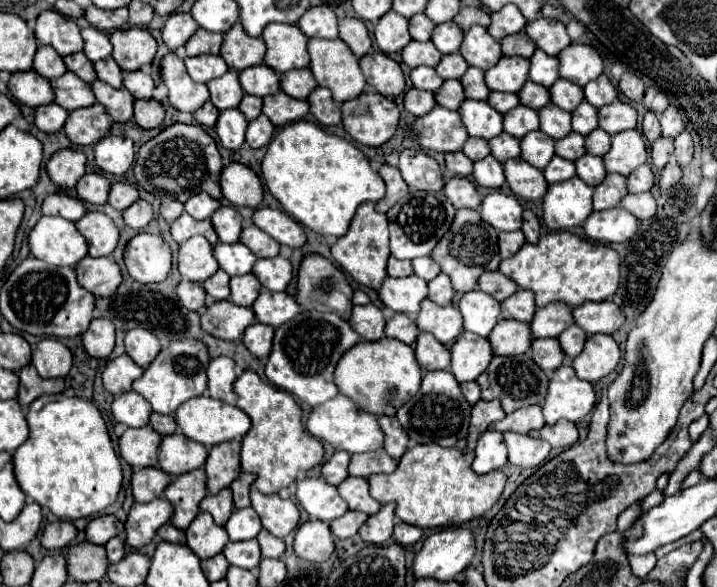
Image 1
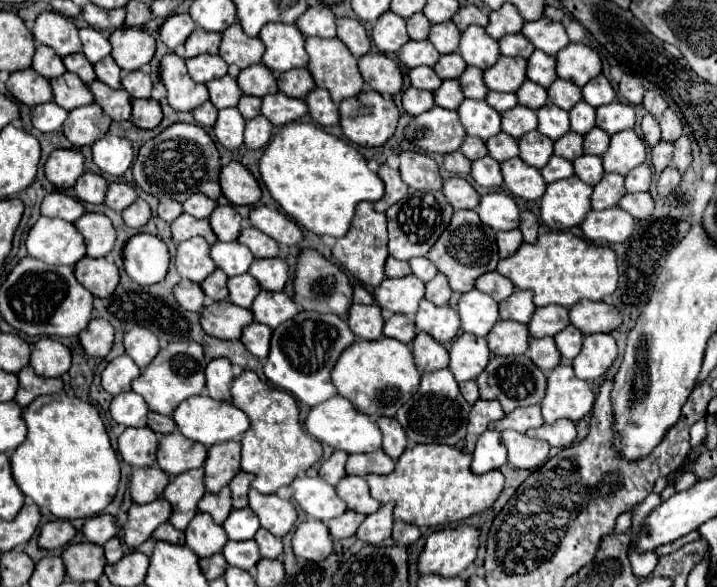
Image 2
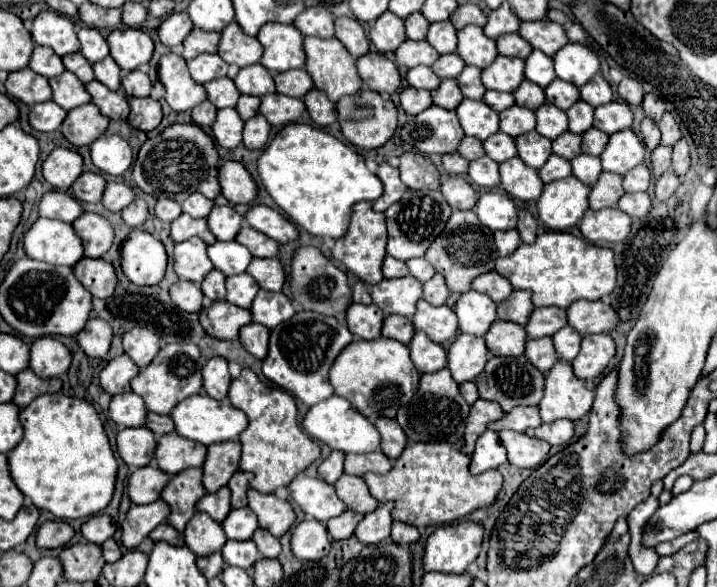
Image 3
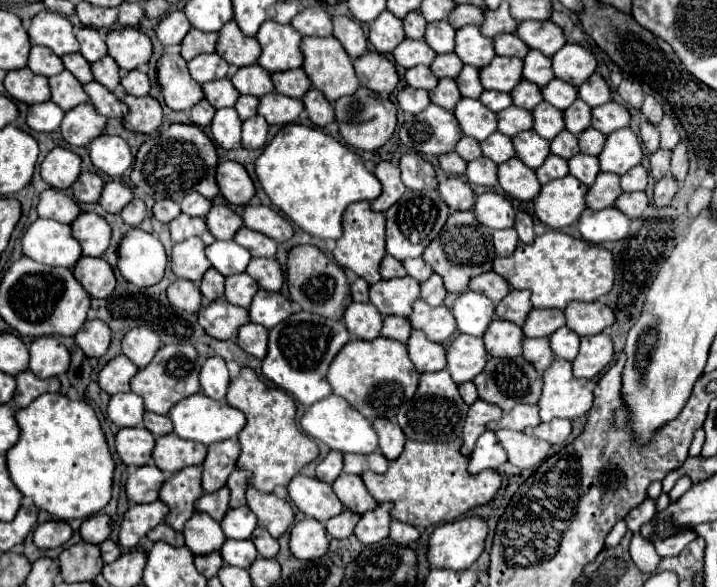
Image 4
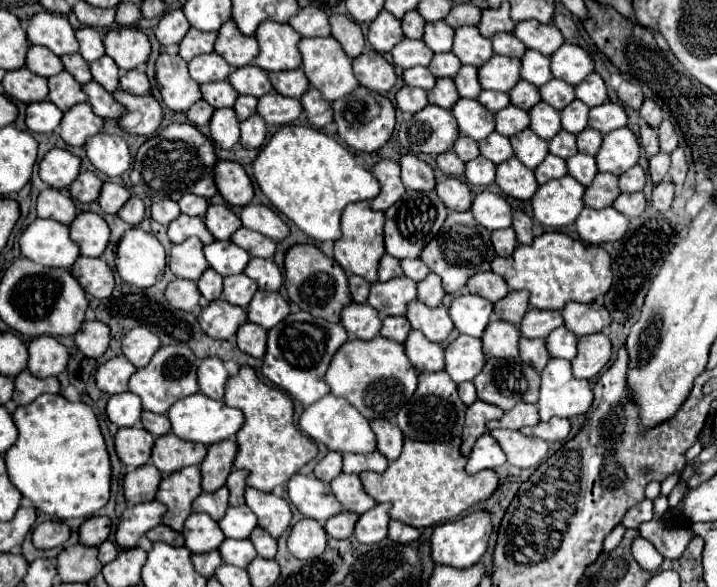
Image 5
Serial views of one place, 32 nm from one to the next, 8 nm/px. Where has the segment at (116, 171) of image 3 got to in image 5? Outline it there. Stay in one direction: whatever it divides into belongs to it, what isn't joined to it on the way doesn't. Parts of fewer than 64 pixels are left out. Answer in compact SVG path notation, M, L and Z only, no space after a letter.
M102 132L92 136L84 148L94 168L110 178L122 176L132 164L128 144L120 136L110 136Z

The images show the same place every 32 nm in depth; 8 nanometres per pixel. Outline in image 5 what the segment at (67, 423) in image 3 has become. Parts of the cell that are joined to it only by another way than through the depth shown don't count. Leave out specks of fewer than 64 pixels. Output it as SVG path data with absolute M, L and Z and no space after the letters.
M42 394L32 404L16 408L12 414L18 426L18 440L6 452L6 466L12 484L22 492L22 496L30 498L36 508L42 512L56 516L60 520L68 518L90 518L102 506L106 506L110 498L110 456L104 444L104 436L100 432L100 424L92 408L84 402L70 402L60 394Z

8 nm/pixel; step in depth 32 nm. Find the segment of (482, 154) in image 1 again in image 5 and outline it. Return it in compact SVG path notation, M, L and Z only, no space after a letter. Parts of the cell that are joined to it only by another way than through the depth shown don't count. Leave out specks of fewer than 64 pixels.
M460 136L458 142L454 144L454 152L460 156L460 160L464 162L470 162L474 158L480 156L480 150L478 150L478 142L472 140L472 138L466 138L466 136Z

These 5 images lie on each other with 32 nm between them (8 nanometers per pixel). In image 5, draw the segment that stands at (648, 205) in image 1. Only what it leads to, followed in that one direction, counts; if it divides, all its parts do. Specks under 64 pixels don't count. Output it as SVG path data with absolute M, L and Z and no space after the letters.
M632 192L632 194L620 194L616 200L614 200L614 208L620 210L624 216L628 218L636 218L644 212L646 208L646 196L642 192Z

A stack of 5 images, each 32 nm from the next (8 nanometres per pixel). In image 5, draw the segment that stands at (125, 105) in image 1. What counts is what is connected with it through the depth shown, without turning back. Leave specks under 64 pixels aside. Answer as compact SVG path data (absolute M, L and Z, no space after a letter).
M92 80L92 82L84 84L82 88L88 94L88 102L92 104L92 108L94 108L94 112L98 116L116 118L118 120L126 112L126 108L120 102L116 102L116 98L110 92L106 92L98 82Z

